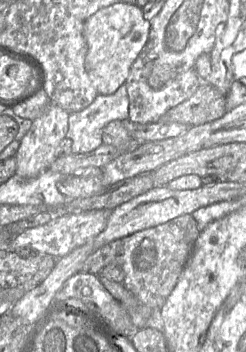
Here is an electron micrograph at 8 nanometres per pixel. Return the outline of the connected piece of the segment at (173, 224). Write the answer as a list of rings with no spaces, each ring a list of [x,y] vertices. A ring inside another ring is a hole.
[[[183,214],[106,244],[85,260],[82,271],[98,276],[107,265],[119,265],[124,271],[126,289],[141,304],[150,309],[161,309],[176,286],[200,232],[192,214]]]

